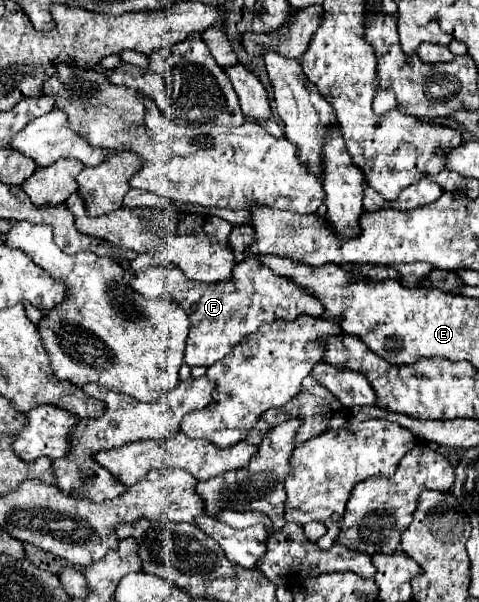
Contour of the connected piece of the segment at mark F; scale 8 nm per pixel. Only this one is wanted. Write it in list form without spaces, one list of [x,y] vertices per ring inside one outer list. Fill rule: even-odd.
[[[249,256],[235,266],[235,276],[229,282],[197,282],[185,278],[185,274],[174,264],[157,266],[149,270],[127,270],[125,282],[143,294],[145,298],[171,296],[191,318],[191,328],[185,346],[185,364],[189,366],[213,366],[221,358],[233,352],[237,342],[253,334],[261,324],[275,320],[293,320],[301,314],[321,316],[323,304],[297,286],[291,278],[277,276],[271,268],[263,266],[257,256]]]

